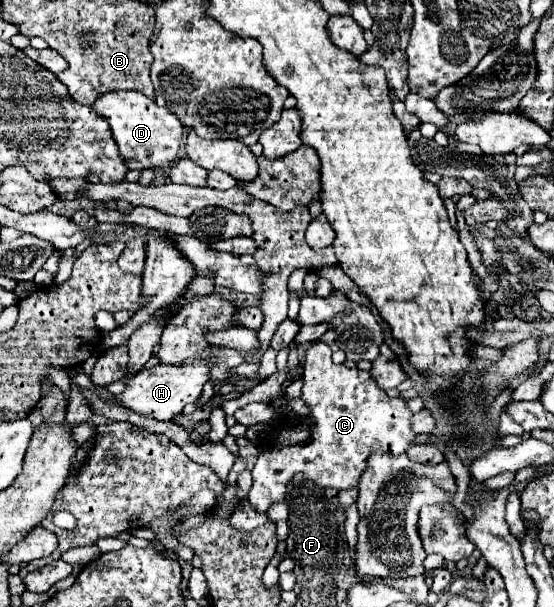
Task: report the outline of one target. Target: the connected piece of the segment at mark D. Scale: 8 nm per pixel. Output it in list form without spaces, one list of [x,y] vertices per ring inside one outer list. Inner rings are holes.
[[[111,91],[99,97],[93,109],[103,115],[111,127],[113,139],[119,145],[119,153],[125,159],[127,169],[167,169],[179,161],[179,145],[183,139],[181,121],[165,107],[155,105],[153,99],[139,91]]]

